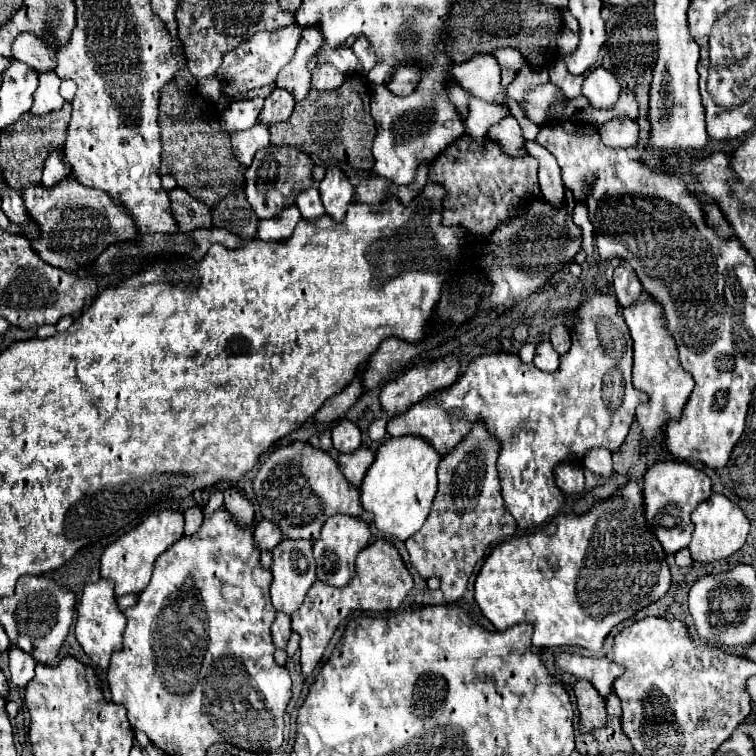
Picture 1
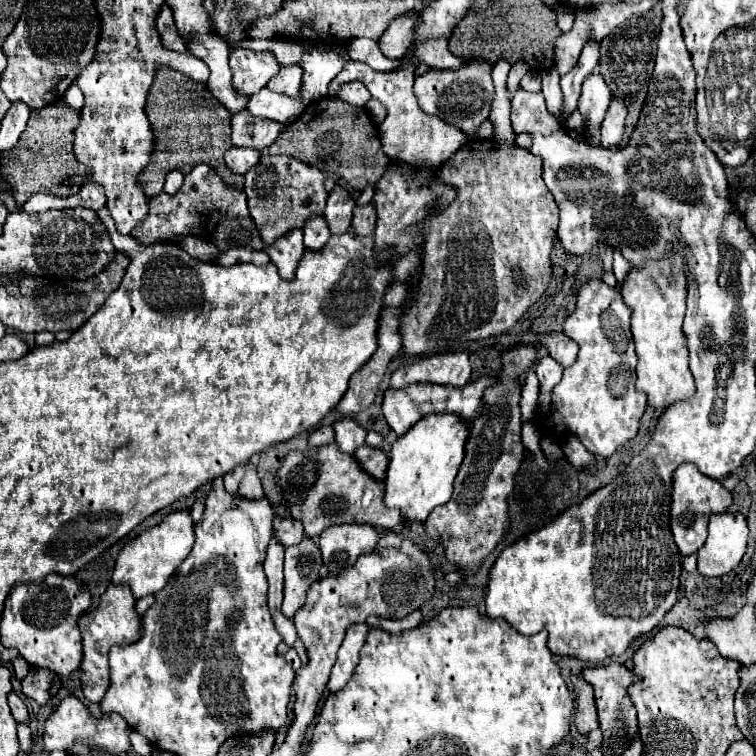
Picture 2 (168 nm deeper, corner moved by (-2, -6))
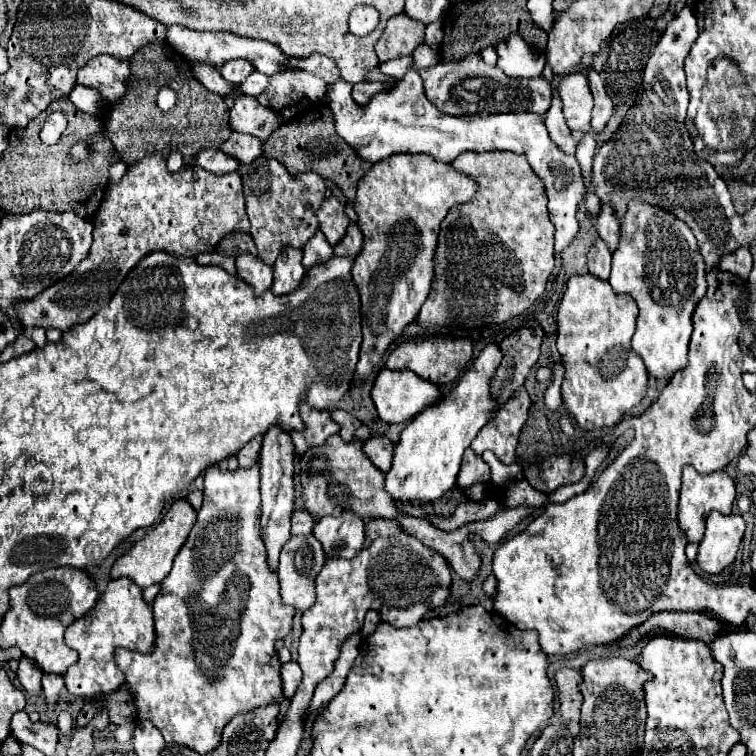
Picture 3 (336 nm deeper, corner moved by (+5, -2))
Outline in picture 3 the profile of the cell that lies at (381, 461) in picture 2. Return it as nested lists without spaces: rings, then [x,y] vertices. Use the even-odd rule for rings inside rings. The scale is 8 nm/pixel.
[[[373,436],[363,444],[365,454],[371,458],[371,462],[381,470],[387,472],[391,468],[393,460],[393,442],[387,436]]]

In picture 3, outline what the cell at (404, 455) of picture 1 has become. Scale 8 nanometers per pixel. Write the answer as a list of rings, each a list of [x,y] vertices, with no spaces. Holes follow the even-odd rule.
[[[487,344],[461,376],[457,386],[453,386],[439,402],[417,414],[401,432],[401,440],[393,454],[393,466],[385,474],[385,490],[393,498],[407,502],[433,502],[455,486],[463,452],[471,446],[473,438],[489,422],[493,410],[497,408],[497,398],[491,396],[491,380],[501,364],[501,358],[501,348],[497,344]]]

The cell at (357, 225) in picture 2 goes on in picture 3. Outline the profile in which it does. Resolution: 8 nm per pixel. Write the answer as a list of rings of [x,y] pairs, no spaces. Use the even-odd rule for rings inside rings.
[[[351,224],[347,228],[345,238],[333,250],[335,250],[335,256],[355,256],[361,250],[361,246],[363,246],[363,234],[357,224]]]

